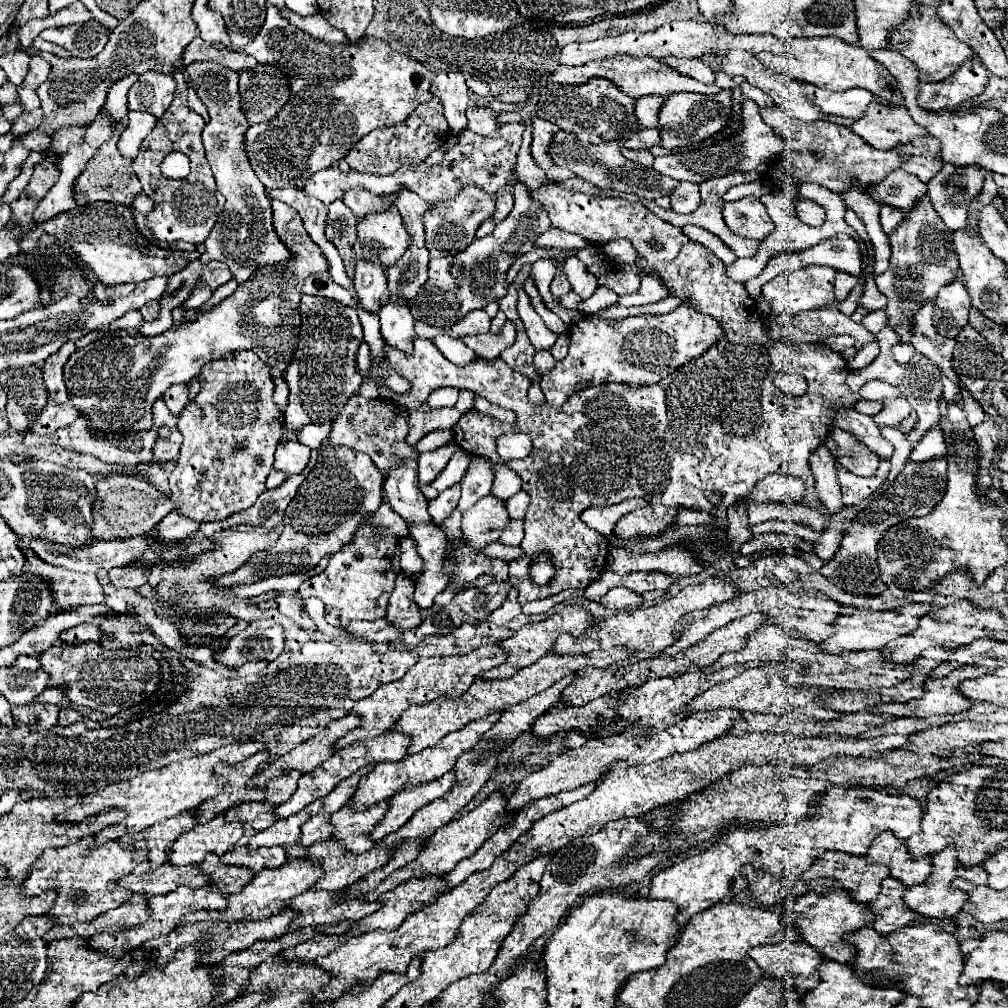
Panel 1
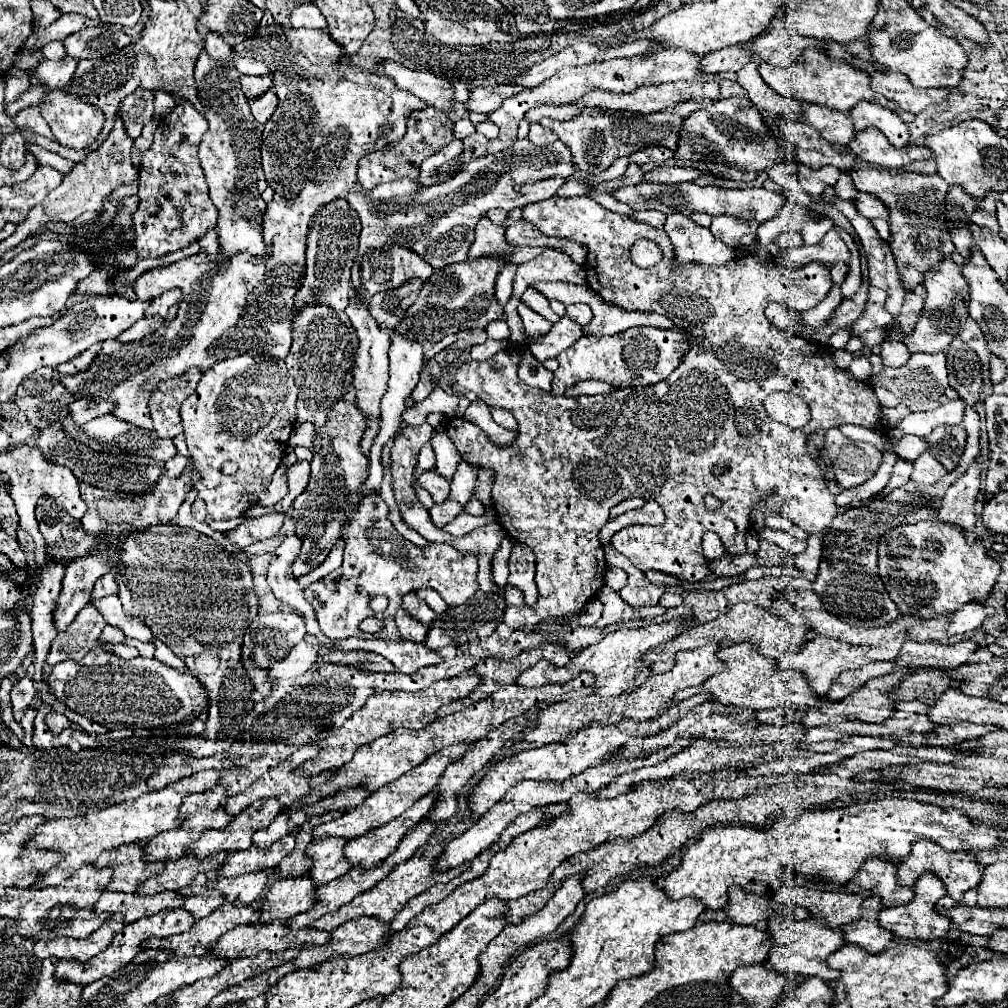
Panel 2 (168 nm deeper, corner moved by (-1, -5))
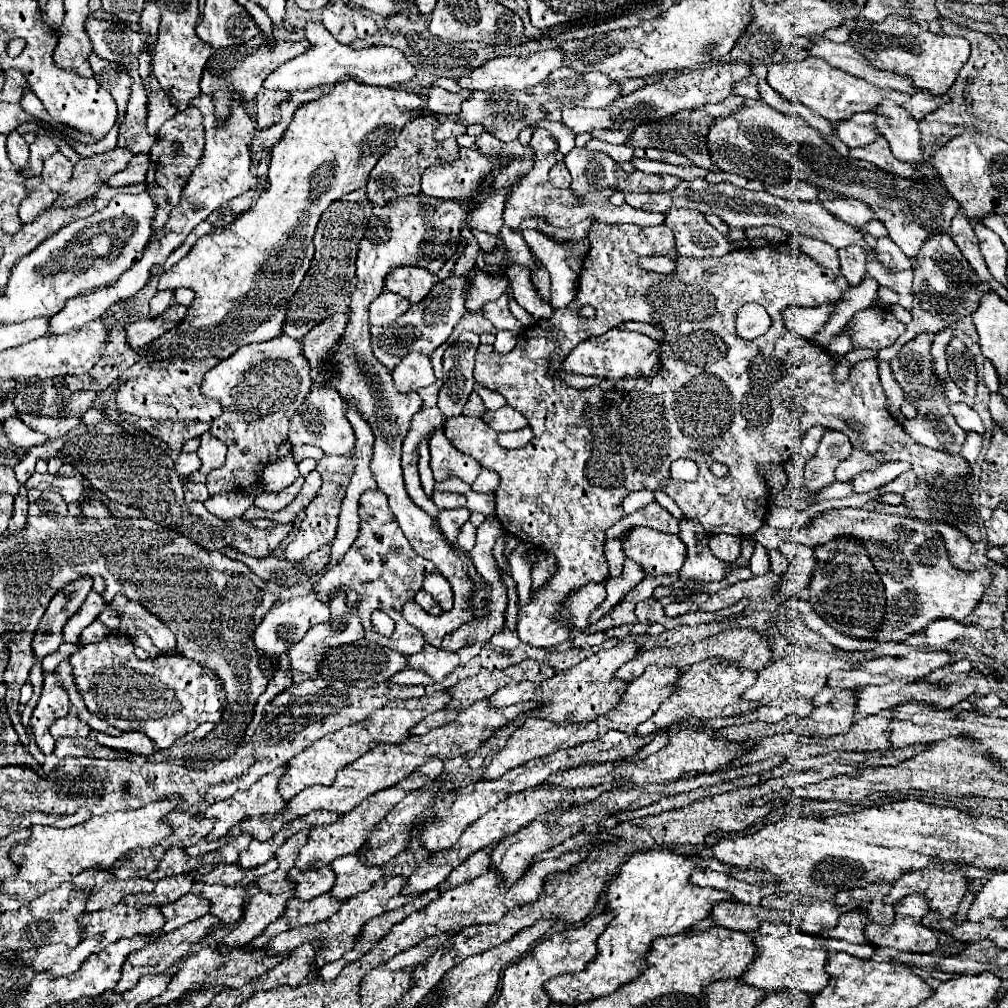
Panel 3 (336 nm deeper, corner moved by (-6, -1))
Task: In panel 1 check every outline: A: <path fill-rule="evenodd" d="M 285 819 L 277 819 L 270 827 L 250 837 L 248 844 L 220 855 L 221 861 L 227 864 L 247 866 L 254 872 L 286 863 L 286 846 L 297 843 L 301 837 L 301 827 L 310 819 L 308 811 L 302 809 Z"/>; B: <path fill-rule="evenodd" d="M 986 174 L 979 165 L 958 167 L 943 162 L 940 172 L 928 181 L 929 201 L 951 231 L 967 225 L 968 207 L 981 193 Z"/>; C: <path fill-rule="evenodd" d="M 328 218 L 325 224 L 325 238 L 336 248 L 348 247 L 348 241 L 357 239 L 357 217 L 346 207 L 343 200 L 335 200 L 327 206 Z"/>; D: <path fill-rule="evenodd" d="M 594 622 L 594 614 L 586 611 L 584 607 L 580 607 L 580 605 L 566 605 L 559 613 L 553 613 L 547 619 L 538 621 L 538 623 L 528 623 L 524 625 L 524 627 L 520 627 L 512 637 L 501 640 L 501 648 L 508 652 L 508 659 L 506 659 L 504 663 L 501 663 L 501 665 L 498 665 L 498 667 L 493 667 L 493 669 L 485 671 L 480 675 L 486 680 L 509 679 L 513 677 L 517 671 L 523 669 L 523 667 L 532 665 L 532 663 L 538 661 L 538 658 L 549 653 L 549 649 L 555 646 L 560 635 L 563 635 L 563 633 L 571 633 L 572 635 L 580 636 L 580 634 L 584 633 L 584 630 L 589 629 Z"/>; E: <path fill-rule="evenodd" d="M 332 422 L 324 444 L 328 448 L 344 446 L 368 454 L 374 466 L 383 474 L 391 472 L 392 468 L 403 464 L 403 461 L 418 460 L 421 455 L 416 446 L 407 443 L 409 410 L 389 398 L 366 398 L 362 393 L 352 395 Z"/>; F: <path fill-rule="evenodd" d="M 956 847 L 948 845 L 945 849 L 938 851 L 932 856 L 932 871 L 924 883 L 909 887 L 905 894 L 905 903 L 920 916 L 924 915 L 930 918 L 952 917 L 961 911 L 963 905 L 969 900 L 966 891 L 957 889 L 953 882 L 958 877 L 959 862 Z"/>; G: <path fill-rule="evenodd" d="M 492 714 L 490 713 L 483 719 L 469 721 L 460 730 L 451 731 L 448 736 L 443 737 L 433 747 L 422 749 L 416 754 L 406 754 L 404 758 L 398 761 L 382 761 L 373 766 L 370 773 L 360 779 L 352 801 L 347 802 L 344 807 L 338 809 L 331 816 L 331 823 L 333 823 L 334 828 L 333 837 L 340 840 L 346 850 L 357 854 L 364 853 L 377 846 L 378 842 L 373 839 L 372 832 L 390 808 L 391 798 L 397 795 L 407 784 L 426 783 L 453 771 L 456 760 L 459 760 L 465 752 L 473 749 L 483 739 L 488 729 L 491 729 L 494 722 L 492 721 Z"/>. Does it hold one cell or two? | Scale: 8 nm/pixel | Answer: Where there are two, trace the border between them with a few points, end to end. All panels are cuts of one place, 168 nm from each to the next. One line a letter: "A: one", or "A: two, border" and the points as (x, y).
A: two, border (248, 844), (252, 848), (273, 845), (285, 846)
B: one
C: one
D: one
E: one
F: one
G: two, border (390, 798), (383, 798), (362, 809), (358, 809), (351, 801)

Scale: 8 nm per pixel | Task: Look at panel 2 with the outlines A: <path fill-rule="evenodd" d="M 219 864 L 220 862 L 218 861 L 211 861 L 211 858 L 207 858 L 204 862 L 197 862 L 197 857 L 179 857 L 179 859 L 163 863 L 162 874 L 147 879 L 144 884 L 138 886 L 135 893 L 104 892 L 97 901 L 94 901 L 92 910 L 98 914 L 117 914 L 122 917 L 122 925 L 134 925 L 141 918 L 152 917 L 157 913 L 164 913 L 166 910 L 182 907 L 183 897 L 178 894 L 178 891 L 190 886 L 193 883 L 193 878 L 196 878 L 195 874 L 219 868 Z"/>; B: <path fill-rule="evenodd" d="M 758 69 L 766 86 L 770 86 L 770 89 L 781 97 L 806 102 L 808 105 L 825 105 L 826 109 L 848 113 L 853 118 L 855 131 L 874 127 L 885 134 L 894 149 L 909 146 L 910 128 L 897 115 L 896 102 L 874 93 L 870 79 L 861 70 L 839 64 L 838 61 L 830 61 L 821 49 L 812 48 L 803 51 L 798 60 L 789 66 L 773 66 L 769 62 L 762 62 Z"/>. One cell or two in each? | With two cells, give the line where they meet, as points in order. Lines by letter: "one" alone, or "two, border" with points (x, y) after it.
A: two, border (133, 893), (139, 896), (159, 893), (165, 890), (177, 893)
B: two, border (895, 111), (875, 101), (862, 100), (848, 112)

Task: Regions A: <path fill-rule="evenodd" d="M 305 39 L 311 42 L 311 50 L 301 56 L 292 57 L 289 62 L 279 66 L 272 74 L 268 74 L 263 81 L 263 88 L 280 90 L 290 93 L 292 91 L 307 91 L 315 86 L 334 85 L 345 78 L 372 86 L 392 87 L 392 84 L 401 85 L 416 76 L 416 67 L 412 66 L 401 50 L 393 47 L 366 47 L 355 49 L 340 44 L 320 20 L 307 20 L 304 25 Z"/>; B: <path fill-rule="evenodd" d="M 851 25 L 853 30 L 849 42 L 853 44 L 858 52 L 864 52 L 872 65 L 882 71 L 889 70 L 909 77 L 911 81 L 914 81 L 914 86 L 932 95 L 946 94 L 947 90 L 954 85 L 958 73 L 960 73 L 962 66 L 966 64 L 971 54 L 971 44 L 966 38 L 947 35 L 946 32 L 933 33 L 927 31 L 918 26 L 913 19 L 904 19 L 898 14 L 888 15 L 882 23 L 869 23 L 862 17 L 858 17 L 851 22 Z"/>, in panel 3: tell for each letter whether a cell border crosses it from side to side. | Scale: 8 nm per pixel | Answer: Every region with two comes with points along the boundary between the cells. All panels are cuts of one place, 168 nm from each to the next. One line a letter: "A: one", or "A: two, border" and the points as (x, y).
A: one
B: one

